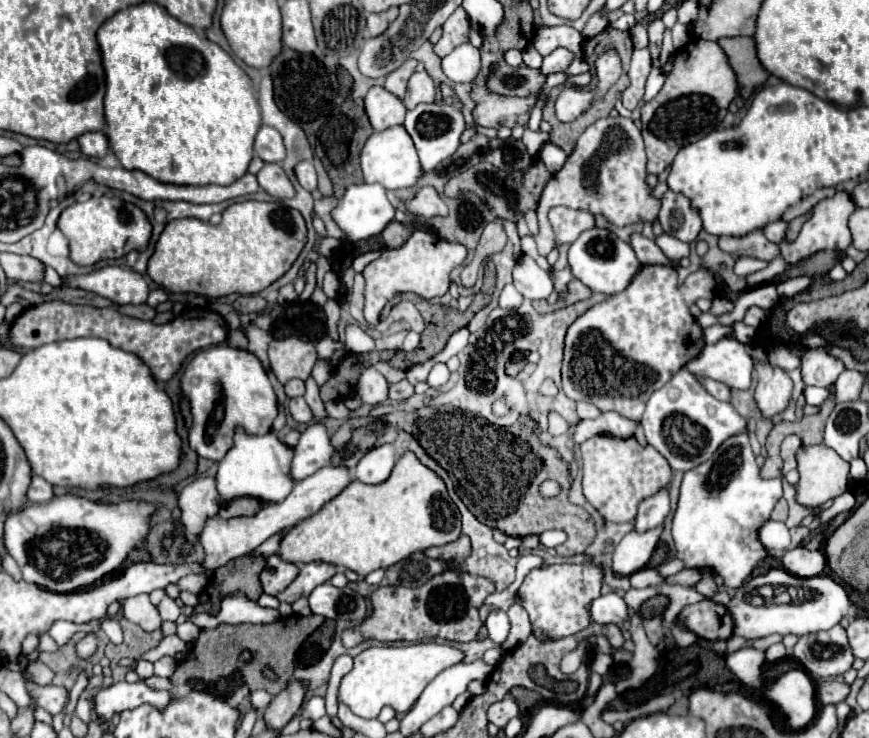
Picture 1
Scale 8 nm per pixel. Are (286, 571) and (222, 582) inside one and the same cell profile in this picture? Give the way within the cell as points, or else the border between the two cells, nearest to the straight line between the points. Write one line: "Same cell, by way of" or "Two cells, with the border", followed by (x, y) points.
Two cells, with the border (263, 593), (263, 588), (260, 582), (260, 574), (262, 573), (262, 570), (266, 567), (267, 557)

